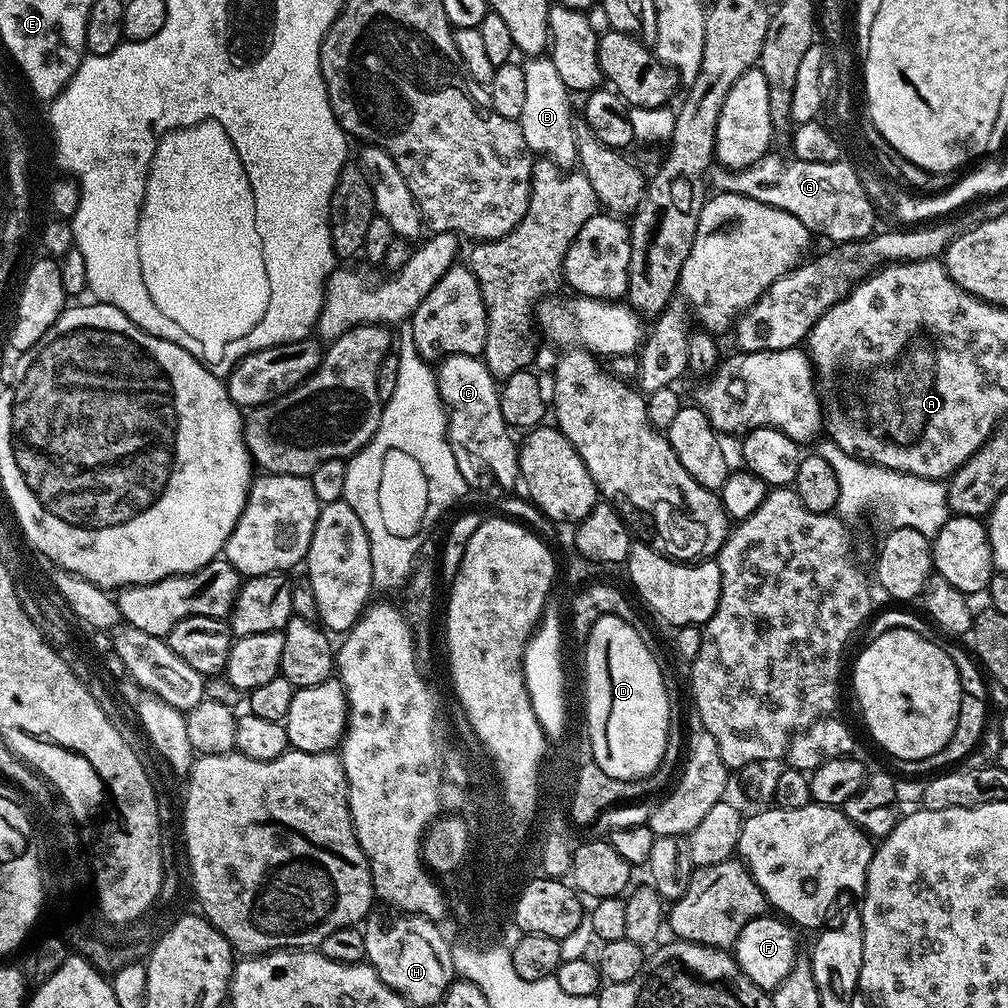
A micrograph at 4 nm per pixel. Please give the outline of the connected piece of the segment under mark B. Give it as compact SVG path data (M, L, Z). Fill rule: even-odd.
M547 55L533 56L523 61L526 74L526 102L519 118L519 126L526 138L526 146L537 157L552 160L559 168L571 169L577 163L574 134L574 112L566 82L558 74L554 62Z

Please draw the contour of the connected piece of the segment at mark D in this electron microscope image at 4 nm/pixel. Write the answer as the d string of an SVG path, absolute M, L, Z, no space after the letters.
M598 618L590 630L584 648L584 696L588 699L588 725L586 731L592 743L592 759L606 770L610 778L641 780L665 763L664 751L668 745L668 730L673 723L672 704L668 701L668 688L664 685L664 672L640 637L641 629L628 625L622 618Z

